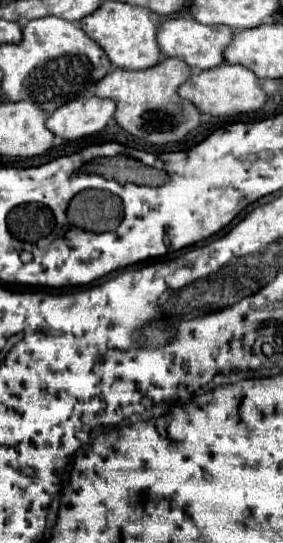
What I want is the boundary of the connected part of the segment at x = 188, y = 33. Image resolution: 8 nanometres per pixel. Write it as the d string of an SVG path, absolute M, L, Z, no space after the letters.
M191 16L169 18L169 20L161 22L157 28L157 44L159 44L161 54L181 58L195 72L209 70L213 66L223 64L221 50L225 50L225 46L231 42L231 38L233 38L231 28L227 28L227 26L205 26L205 24L199 24L197 20L193 20Z

